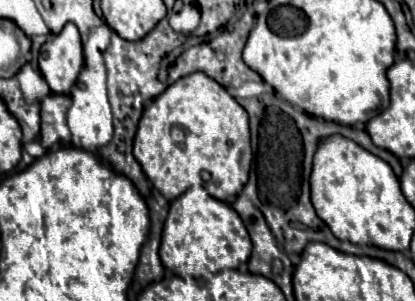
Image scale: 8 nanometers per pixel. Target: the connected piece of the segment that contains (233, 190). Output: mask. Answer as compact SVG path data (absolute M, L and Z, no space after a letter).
M188 74L146 106L134 140L134 156L166 200L202 182L210 196L230 204L248 182L252 164L248 112L208 74Z

